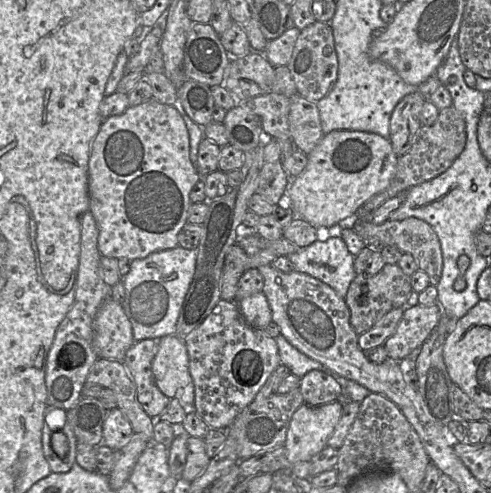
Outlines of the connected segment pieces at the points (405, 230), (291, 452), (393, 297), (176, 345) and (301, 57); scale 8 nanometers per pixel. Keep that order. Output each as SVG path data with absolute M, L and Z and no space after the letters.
M355 213L354 219L346 225L346 227L351 227L363 240L377 237L386 246L393 246L402 253L411 254L417 262L419 270L429 276L430 285L436 286L439 283L443 268L441 245L433 228L424 220L410 217L402 221L387 220L382 224L373 224L367 220L358 220Z
M336 400L321 406L309 406L303 403L295 411L284 442L288 469L299 461L311 461L315 454L327 446L327 440L333 434L342 410L343 405Z
M385 264L375 275L357 274L351 282L344 300L350 311L351 326L358 335L370 330L392 309L409 308L407 301L413 291L410 278L398 264Z
M176 334L167 335L159 339L158 351L152 362L152 372L157 387L164 395L181 402L187 408L187 413L195 412L194 383L190 375L188 352L183 339Z
M315 21L301 30L287 67L298 95L311 102L318 102L327 95L338 77L338 57L330 23Z

